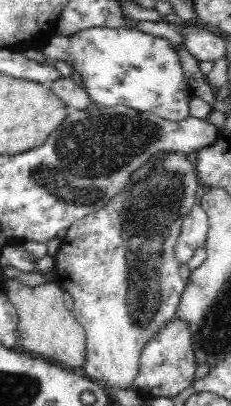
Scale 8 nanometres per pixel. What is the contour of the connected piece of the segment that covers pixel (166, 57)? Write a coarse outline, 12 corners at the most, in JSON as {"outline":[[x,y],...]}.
{"outline":[[93,27],[41,52],[95,106],[174,121],[194,94],[162,35]]}

